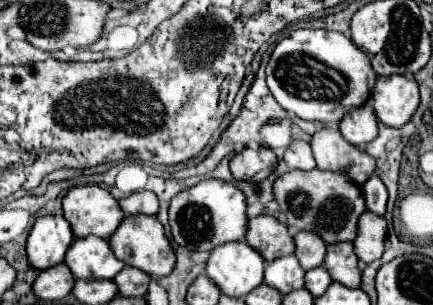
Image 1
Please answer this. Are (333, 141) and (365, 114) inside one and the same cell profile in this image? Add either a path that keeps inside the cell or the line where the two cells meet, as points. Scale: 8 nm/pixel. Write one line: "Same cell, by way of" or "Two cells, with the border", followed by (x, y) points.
Two cells, with the border (338, 128), (342, 137), (348, 143), (364, 148)

